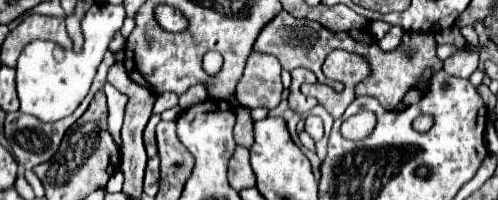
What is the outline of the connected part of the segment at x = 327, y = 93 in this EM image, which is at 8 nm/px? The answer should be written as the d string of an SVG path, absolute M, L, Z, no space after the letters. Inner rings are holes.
M305 83L301 87L301 91L305 95L315 97L319 101L319 105L323 105L333 119L339 119L345 113L345 109L351 105L351 101L355 99L353 93L337 93L323 83Z

